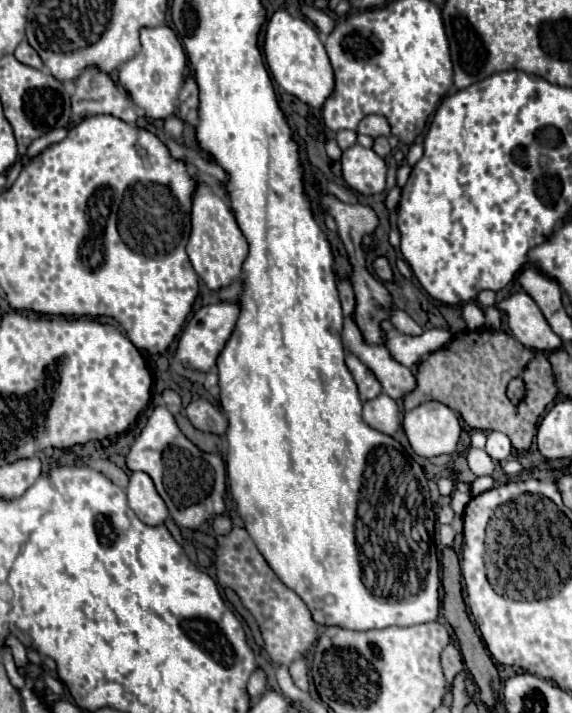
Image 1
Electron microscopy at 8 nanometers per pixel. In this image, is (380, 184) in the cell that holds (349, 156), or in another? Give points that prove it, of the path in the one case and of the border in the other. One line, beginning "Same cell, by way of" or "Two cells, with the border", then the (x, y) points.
Same cell, by way of (364, 156), (380, 181)

